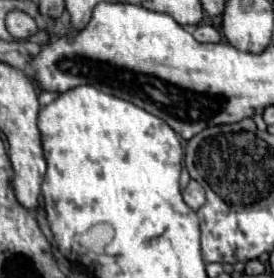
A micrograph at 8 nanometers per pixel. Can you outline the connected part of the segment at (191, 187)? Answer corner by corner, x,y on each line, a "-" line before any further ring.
189,181
189,185
185,187
185,191
183,191
183,201
193,209
193,211
197,211
203,203
205,203
205,191
203,191
203,187
197,183
197,181

